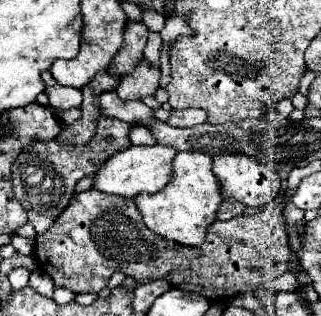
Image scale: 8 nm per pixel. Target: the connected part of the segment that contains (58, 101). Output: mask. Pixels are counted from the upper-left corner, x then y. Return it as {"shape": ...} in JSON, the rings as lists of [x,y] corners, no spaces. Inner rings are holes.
{"shape":[[[45,71],[41,77],[47,85],[45,93],[49,97],[49,107],[53,107],[55,111],[67,111],[73,107],[81,107],[81,91],[79,89],[59,85],[49,71]]]}

